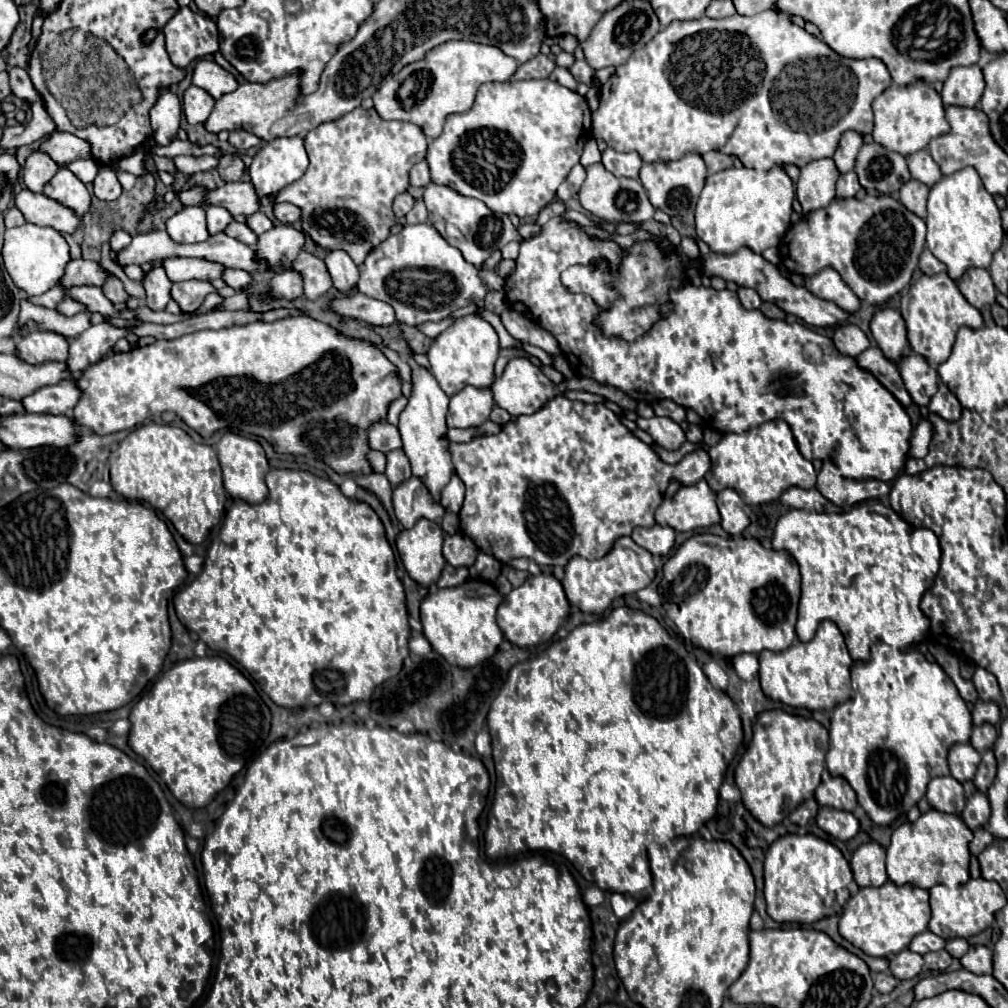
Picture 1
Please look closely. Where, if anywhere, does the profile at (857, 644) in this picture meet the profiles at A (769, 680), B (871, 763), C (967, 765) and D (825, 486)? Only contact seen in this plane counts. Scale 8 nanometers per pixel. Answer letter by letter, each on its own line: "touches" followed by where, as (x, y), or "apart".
A: touches (838, 630)
B: touches (886, 644)
C: apart
D: touches (861, 502)

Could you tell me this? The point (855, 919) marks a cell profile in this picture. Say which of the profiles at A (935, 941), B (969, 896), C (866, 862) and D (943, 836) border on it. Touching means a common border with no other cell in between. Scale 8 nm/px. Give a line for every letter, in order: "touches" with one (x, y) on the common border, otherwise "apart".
A: touches (914, 936)
B: touches (930, 909)
C: touches (874, 886)
D: touches (907, 883)

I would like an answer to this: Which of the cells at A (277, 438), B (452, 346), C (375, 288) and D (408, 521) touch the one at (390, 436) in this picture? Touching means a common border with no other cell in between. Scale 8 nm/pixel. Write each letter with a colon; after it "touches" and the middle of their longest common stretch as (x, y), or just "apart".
A: touches (366, 432)
B: apart
C: apart
D: apart

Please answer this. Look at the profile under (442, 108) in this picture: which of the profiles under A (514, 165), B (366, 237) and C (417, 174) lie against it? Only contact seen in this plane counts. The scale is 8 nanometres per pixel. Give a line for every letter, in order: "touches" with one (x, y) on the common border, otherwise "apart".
A: touches (470, 107)
B: touches (402, 120)
C: apart

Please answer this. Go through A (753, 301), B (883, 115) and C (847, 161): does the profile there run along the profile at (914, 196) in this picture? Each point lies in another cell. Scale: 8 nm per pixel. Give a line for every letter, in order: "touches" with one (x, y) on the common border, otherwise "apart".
A: apart
B: apart
C: apart

